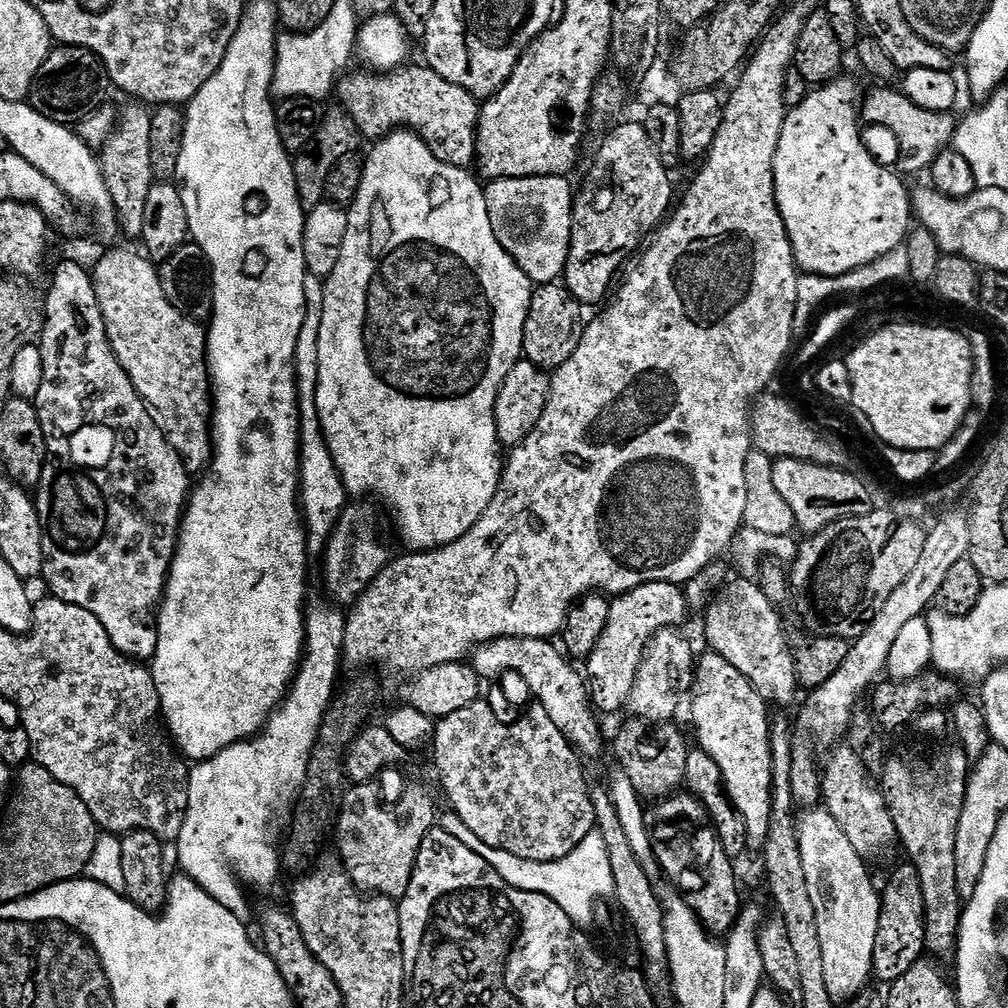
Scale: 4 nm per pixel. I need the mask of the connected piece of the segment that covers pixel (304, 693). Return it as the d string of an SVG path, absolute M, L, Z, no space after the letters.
M327 603L307 609L304 621L304 655L280 707L269 716L262 734L223 748L217 756L211 756L209 760L193 763L188 773L188 809L184 815L182 830L174 841L176 856L180 859L179 871L198 886L202 886L202 890L206 890L210 898L222 902L226 910L241 918L247 917L248 900L244 897L244 888L236 876L241 876L248 884L264 884L275 878L276 864L278 868L282 860L281 849L278 846L276 849L276 823L280 816L287 817L293 811L292 803L296 799L301 799L304 784L308 781L308 767L318 730L338 687L336 675L342 669L346 616L343 611L339 612L341 609L335 603Z

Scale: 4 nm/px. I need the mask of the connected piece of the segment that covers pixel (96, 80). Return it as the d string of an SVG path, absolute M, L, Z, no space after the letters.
M56 46L49 52L46 62L42 62L26 100L38 114L59 124L76 126L105 103L104 84L108 83L108 73L96 53L88 48Z

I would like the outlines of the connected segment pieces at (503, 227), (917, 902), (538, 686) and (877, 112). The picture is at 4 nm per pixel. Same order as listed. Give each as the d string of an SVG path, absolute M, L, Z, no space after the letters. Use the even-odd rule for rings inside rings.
M562 176L502 178L484 188L490 226L506 254L518 262L533 285L550 284L564 275L572 245L574 188Z
M903 862L892 872L892 877L882 884L880 898L880 917L878 918L878 938L874 938L874 958L872 959L872 976L885 980L891 986L895 980L902 978L910 966L919 961L926 952L924 946L924 907L922 906L922 882L918 882L918 870L911 862Z
M504 636L488 643L477 645L470 656L470 667L480 675L481 681L488 682L503 672L517 672L532 691L532 700L550 714L550 722L562 730L562 734L581 757L596 756L600 752L600 732L592 717L590 688L585 677L572 669L569 657L553 641L532 638L510 638Z
M876 86L876 89L869 96L867 93L862 100L863 123L885 128L896 139L896 144L900 147L901 173L927 173L931 169L934 158L938 158L938 154L942 154L942 150L951 145L956 133L958 120L952 115L948 110L925 108L922 104L915 104L903 91L896 89L895 92L892 86Z

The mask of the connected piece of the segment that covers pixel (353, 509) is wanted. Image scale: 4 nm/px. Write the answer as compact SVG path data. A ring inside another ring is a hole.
M358 500L345 505L322 557L324 580L331 594L329 597L342 606L355 604L367 586L392 559L392 554L378 540L375 530L378 524L378 512L375 508L377 505L370 503L372 502L368 500Z

